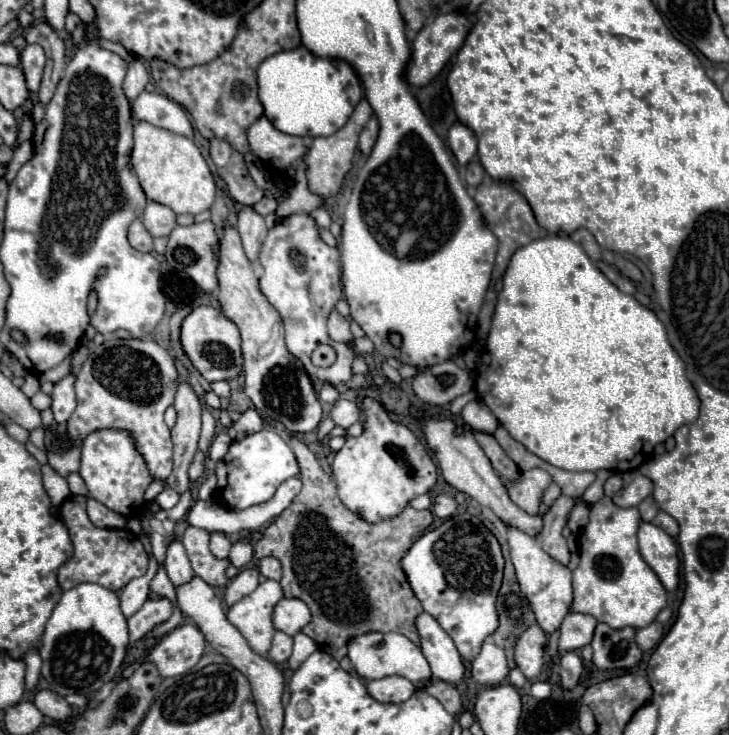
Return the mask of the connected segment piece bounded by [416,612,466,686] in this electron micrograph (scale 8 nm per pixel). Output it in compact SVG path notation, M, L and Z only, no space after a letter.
M426 612L418 616L416 628L420 634L422 652L432 668L432 680L442 680L442 682L458 686L464 680L466 668L450 636Z

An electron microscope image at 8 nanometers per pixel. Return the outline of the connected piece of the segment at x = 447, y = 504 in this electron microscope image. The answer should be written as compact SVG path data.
M440 494L434 498L434 504L432 504L432 512L434 516L438 518L450 518L454 512L456 512L458 504L452 496L446 496L446 494Z

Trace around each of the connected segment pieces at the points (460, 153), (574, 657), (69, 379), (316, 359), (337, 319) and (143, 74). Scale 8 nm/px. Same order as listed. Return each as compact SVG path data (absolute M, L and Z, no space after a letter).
M456 122L447 135L447 146L458 164L466 166L476 156L476 136L474 132Z
M564 652L560 658L560 678L564 688L574 688L582 674L582 660L576 652Z
M66 374L60 382L56 382L52 392L52 412L58 424L66 424L72 412L76 410L76 390L74 390L76 376Z
M322 346L322 348L316 348L314 354L312 354L312 362L316 366L330 366L332 360L336 360L334 356L334 350L330 346Z
M336 310L328 316L328 332L330 332L330 338L336 342L352 344L354 340L354 336L350 334L350 322L344 316L340 316Z
M138 58L132 60L128 74L126 74L126 80L124 80L124 92L126 92L128 100L132 102L140 92L144 92L148 82L150 82L150 74L148 74L144 62Z

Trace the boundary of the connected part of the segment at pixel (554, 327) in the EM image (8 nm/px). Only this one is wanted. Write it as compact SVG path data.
M546 236L540 240L532 240L530 244L518 248L506 268L504 288L498 296L496 314L492 318L492 328L486 340L486 352L482 356L482 364L478 366L476 392L488 404L488 408L496 414L498 422L512 434L514 440L522 442L532 454L550 462L552 466L564 470L616 470L626 472L630 468L638 468L644 458L652 452L652 448L664 442L674 430L682 424L694 422L698 418L698 394L686 378L686 366L670 346L664 324L656 318L656 314L644 308L634 296L622 294L586 256L580 244L570 240L568 236Z

